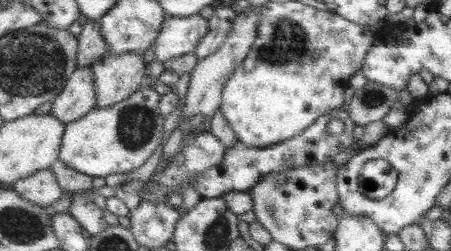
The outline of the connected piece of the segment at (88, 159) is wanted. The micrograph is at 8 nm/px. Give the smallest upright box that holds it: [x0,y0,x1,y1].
[60,85,165,178]

